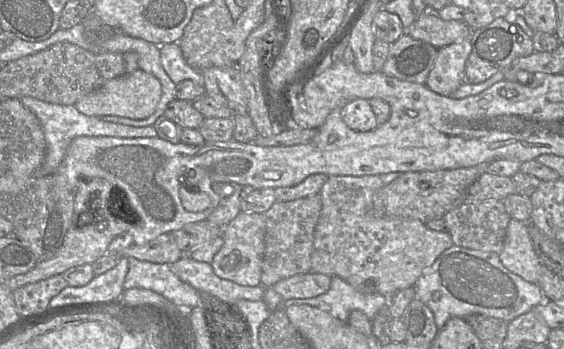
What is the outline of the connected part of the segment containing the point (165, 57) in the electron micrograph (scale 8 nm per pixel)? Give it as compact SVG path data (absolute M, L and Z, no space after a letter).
M178 43L163 44L159 50L161 64L174 84L191 80L203 85L202 71L195 70L186 63Z

